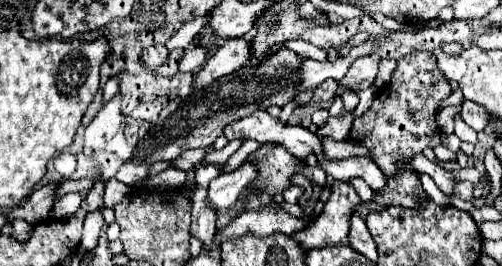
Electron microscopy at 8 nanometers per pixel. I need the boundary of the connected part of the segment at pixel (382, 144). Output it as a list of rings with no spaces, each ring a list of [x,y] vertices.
[[[416,51],[398,61],[398,69],[392,81],[378,93],[372,107],[364,115],[356,117],[348,139],[370,149],[372,159],[382,173],[392,179],[400,169],[398,163],[408,163],[412,157],[428,147],[442,143],[440,129],[436,125],[436,113],[444,99],[450,97],[450,83],[438,67],[436,55],[428,51]]]

